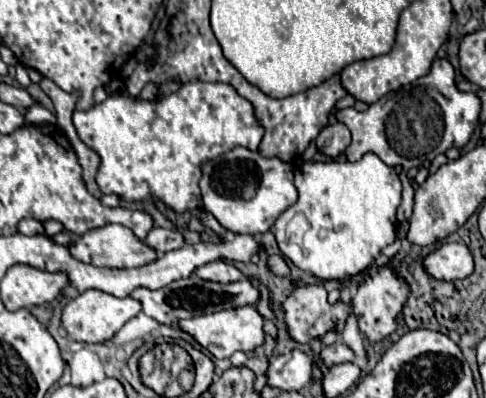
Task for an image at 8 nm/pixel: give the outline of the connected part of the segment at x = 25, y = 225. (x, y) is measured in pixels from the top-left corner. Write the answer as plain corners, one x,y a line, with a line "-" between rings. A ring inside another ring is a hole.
33,218
23,219
19,222
17,226
18,232
26,234
28,236
34,234
46,234
42,223
34,220

